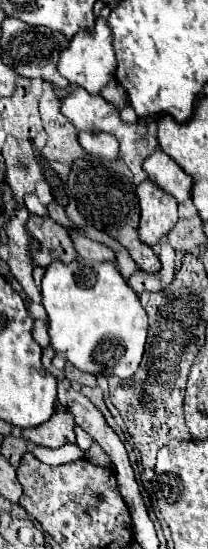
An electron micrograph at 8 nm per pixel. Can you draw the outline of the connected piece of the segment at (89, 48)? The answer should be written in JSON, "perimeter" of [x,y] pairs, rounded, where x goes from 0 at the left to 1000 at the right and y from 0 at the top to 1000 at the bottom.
{"perimeter":[[[457,31],[457,53],[438,60],[399,53],[399,60],[370,60],[351,67],[332,86],[293,97],[293,107],[274,118],[303,140],[322,140],[341,151],[409,158],[438,173],[466,173],[514,155],[514,148],[534,144],[534,129],[553,129],[553,122],[563,122],[563,107],[543,89],[543,60],[534,60],[534,49],[514,46],[514,35],[495,31]]]}

